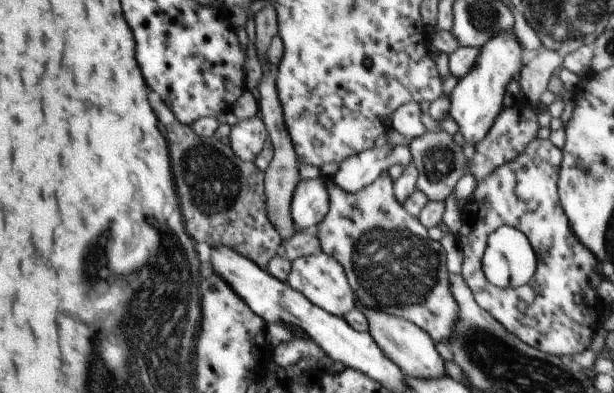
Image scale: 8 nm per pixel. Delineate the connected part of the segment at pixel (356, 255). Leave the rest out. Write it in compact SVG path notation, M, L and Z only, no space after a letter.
M387 171L381 172L379 177L368 186L348 192L341 190L330 178L324 178L328 190L331 208L324 221L313 230L320 251L331 255L340 263L345 280L353 292L354 304L357 302L363 308L383 311L384 314L403 318L414 326L420 327L432 339L432 342L448 344L452 340L456 324L460 321L460 310L456 300L452 298L450 275L445 268L445 254L437 238L429 234L429 228L424 227L416 217L408 214L397 203L394 183Z

